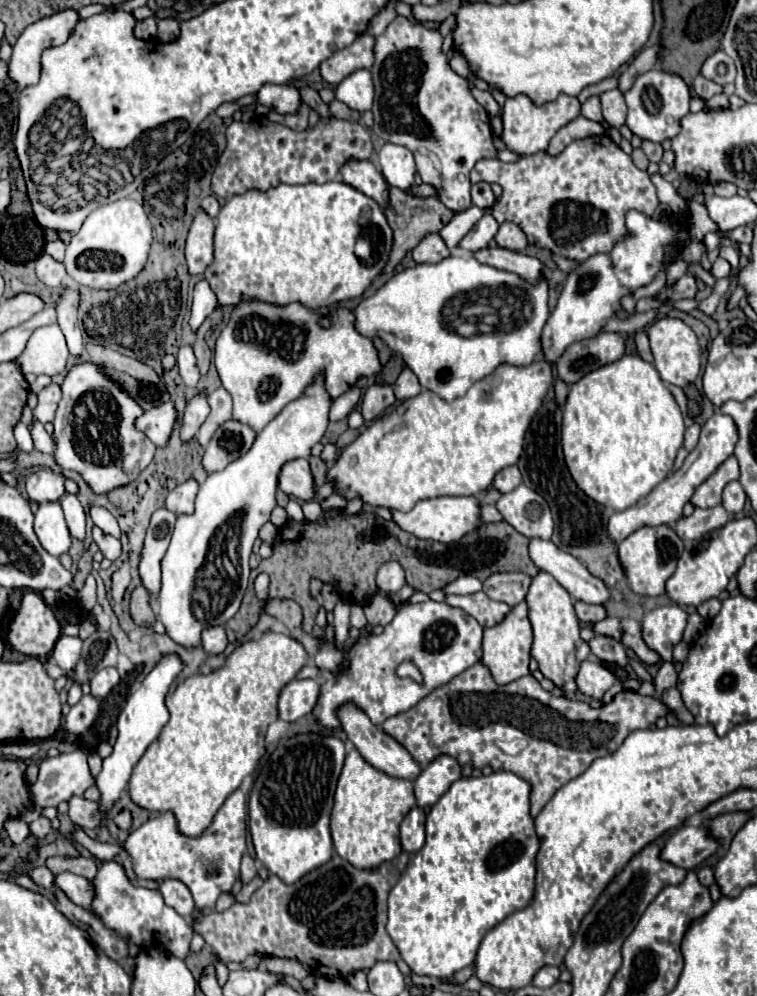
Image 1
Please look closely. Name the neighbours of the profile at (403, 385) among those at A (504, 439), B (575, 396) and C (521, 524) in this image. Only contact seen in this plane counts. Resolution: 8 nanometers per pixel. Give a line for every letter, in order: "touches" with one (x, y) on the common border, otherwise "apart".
A: touches (411, 397)
B: apart
C: apart

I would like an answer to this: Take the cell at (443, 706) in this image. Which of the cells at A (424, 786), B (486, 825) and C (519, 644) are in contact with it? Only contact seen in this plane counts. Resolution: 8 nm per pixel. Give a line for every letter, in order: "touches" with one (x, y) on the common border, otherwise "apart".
A: touches (445, 754)
B: touches (525, 780)
C: touches (495, 680)

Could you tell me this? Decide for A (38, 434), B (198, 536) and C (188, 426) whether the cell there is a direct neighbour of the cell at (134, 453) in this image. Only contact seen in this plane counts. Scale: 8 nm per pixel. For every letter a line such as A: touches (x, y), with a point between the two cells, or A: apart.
A: touches (52, 443)
B: apart
C: apart

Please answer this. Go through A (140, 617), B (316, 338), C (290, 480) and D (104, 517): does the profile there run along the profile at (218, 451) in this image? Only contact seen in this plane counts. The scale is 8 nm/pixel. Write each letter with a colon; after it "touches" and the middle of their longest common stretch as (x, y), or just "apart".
A: apart
B: touches (245, 424)
C: apart
D: apart

